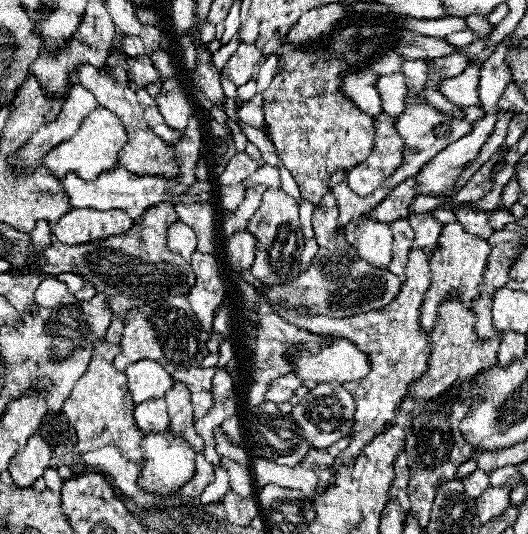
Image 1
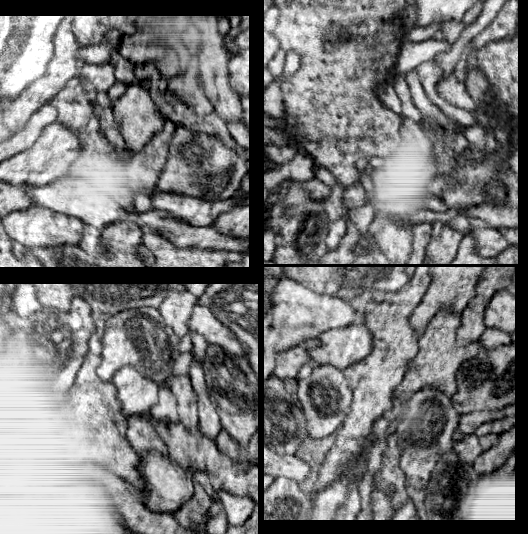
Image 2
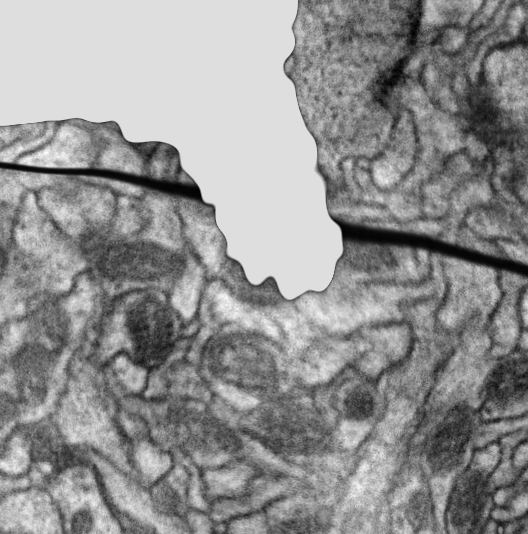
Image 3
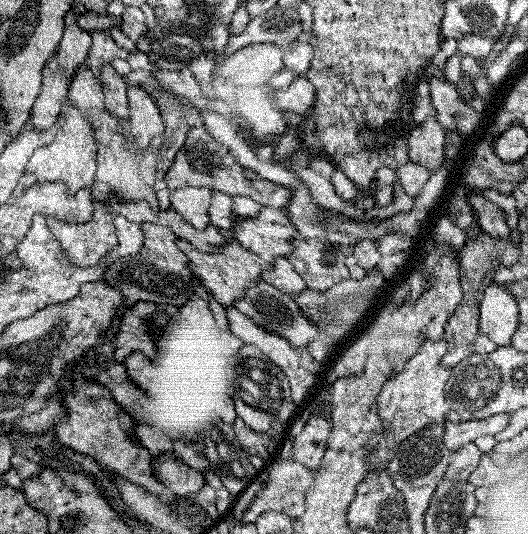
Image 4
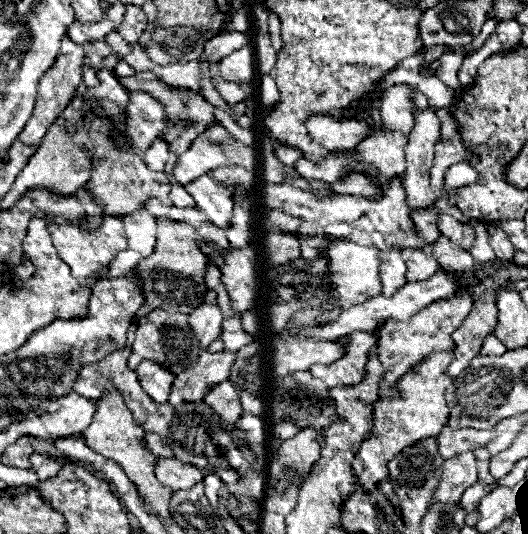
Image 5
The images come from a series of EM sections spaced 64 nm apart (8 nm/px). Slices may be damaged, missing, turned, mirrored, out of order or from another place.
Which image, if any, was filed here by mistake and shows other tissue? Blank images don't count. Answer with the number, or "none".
none

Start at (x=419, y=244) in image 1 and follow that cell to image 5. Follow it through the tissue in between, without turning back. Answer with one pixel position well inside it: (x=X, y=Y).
(x=421, y=267)

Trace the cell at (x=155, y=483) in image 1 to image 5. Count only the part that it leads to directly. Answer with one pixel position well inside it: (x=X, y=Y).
(x=174, y=473)

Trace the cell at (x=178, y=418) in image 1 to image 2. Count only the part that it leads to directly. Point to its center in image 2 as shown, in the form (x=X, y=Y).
(x=167, y=410)

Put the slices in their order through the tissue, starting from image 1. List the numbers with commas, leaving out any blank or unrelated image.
1, 2, 3, 4, 5

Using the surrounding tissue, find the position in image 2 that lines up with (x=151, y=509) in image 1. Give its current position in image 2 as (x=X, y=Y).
(x=147, y=527)

